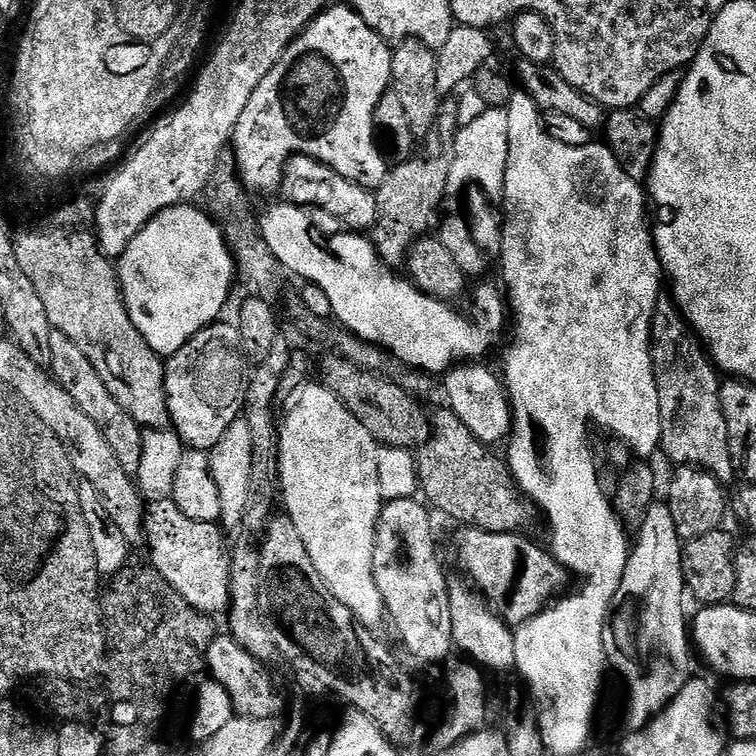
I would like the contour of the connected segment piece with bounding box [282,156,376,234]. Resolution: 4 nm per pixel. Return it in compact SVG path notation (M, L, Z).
M292 156L284 167L282 196L285 201L321 208L328 216L333 216L345 229L357 234L367 233L376 224L376 193L371 188L363 188L350 178L342 178L330 166L318 163L309 156Z

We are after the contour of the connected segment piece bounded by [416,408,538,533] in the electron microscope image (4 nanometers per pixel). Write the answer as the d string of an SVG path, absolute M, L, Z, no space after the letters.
M451 409L433 411L430 423L431 439L421 445L416 457L421 493L432 502L431 507L465 527L490 533L525 531L538 517L538 510L516 487L507 463L474 438Z

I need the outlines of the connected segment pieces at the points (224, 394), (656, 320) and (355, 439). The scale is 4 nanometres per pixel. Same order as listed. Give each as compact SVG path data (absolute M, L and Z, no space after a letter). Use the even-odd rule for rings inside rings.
M224 323L210 324L198 334L194 334L194 338L190 338L190 342L182 346L182 350L167 357L164 365L164 389L172 428L180 435L180 441L188 448L197 448L207 453L211 452L212 447L222 439L222 434L230 430L233 422L241 419L250 375L250 364L244 354L240 329L235 323Z
M668 298L661 299L660 303L656 305L656 313L652 319L652 365L658 386L658 410L662 418L659 446L662 456L664 452L666 459L673 460L673 465L701 468L714 478L718 478L720 484L731 485L731 480L737 479L738 469L730 458L726 418L722 414L722 402L720 401L721 377L700 337L692 331L692 327L680 313L679 308Z
M309 382L304 384L298 390L287 393L286 400L288 405L283 405L282 419L279 421L280 429L280 486L279 491L282 493L283 511L294 522L294 526L298 526L298 535L302 537L302 542L306 542L306 550L310 554L310 558L314 562L314 566L318 566L318 574L322 574L322 578L326 582L326 586L330 586L330 594L334 594L334 598L338 598L338 602L342 602L342 606L346 606L346 610L350 610L356 616L356 623L369 629L377 630L386 621L386 601L384 591L380 588L380 581L374 574L374 546L376 545L376 527L378 526L378 518L380 510L385 505L385 500L378 490L378 454L381 445L376 443L374 437L370 434L370 430L366 430L366 426L362 426L362 422L358 422L358 418L347 406L341 402L330 389L325 388L323 383Z

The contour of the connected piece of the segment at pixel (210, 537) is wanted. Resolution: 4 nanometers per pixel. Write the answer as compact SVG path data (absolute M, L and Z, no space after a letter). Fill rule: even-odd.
M170 498L151 501L145 509L144 542L150 550L151 567L156 568L199 612L224 614L228 610L232 595L232 558L229 541L224 541L223 534L215 523L194 522L188 518Z

